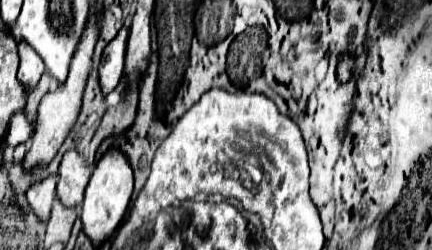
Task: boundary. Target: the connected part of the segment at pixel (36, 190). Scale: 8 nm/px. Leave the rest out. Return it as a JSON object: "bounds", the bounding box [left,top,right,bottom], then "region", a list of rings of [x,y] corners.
{"bounds":[26,178,56,222],"region":[[[46,178],[42,182],[36,182],[26,192],[28,206],[40,218],[40,222],[50,220],[50,208],[52,208],[52,200],[54,200],[54,190],[56,190],[56,178]]]}

